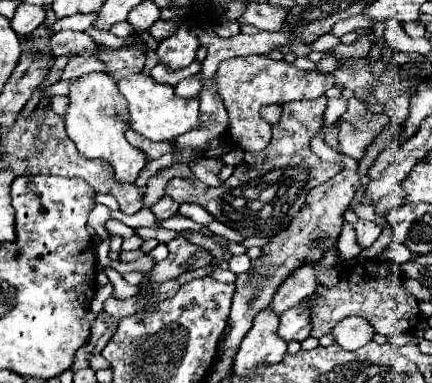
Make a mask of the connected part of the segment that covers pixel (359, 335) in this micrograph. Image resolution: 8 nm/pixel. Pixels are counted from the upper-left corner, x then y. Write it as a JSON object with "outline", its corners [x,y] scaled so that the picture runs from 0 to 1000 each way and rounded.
{"outline":[[[808,825],[794,830],[775,856],[771,856],[771,883],[775,893],[799,909],[799,914],[826,914],[836,903],[845,903],[850,893],[863,888],[868,862],[859,856],[859,846],[845,830],[831,825]]]}

